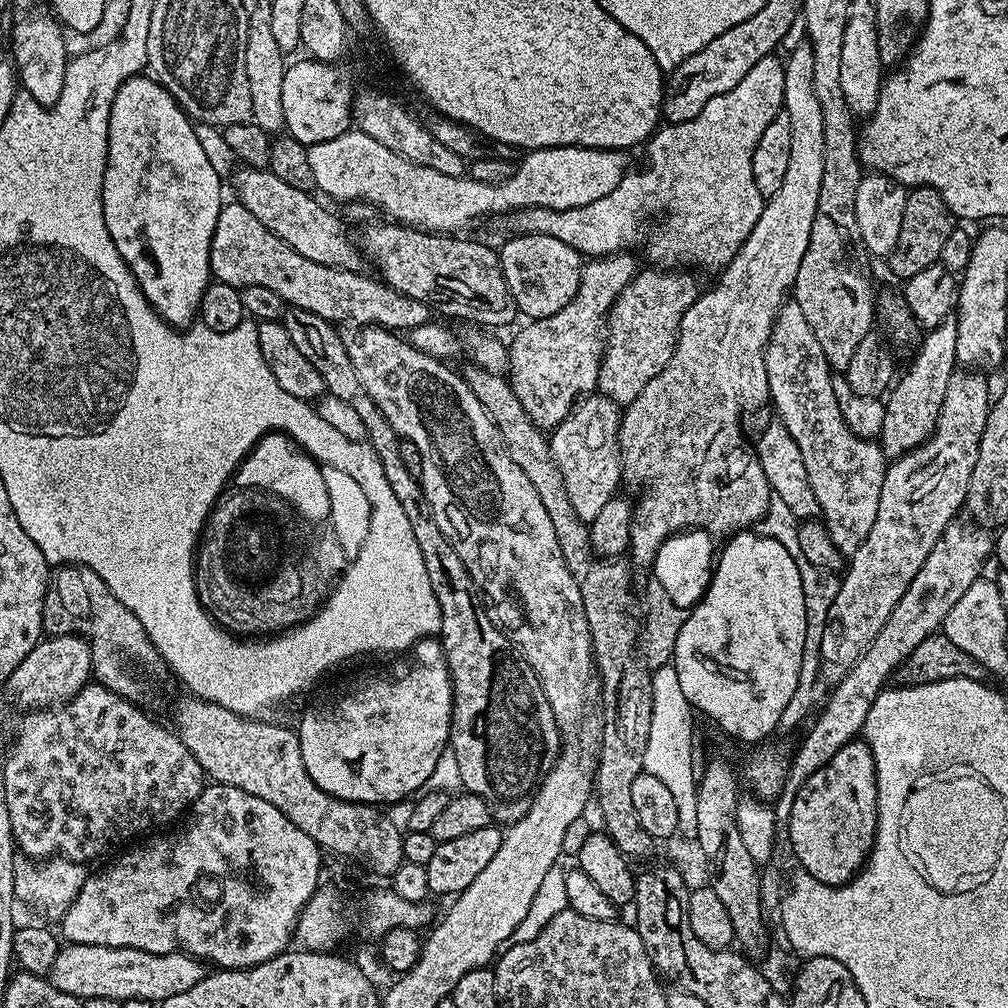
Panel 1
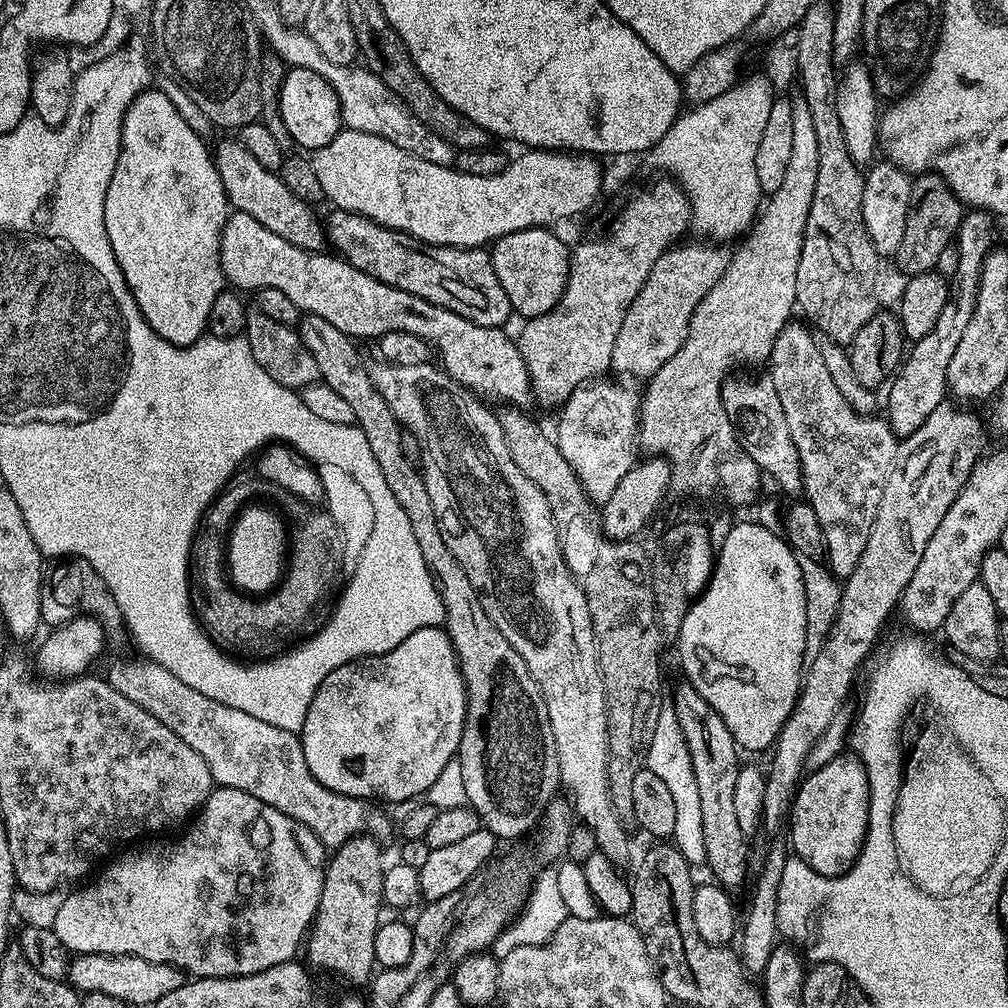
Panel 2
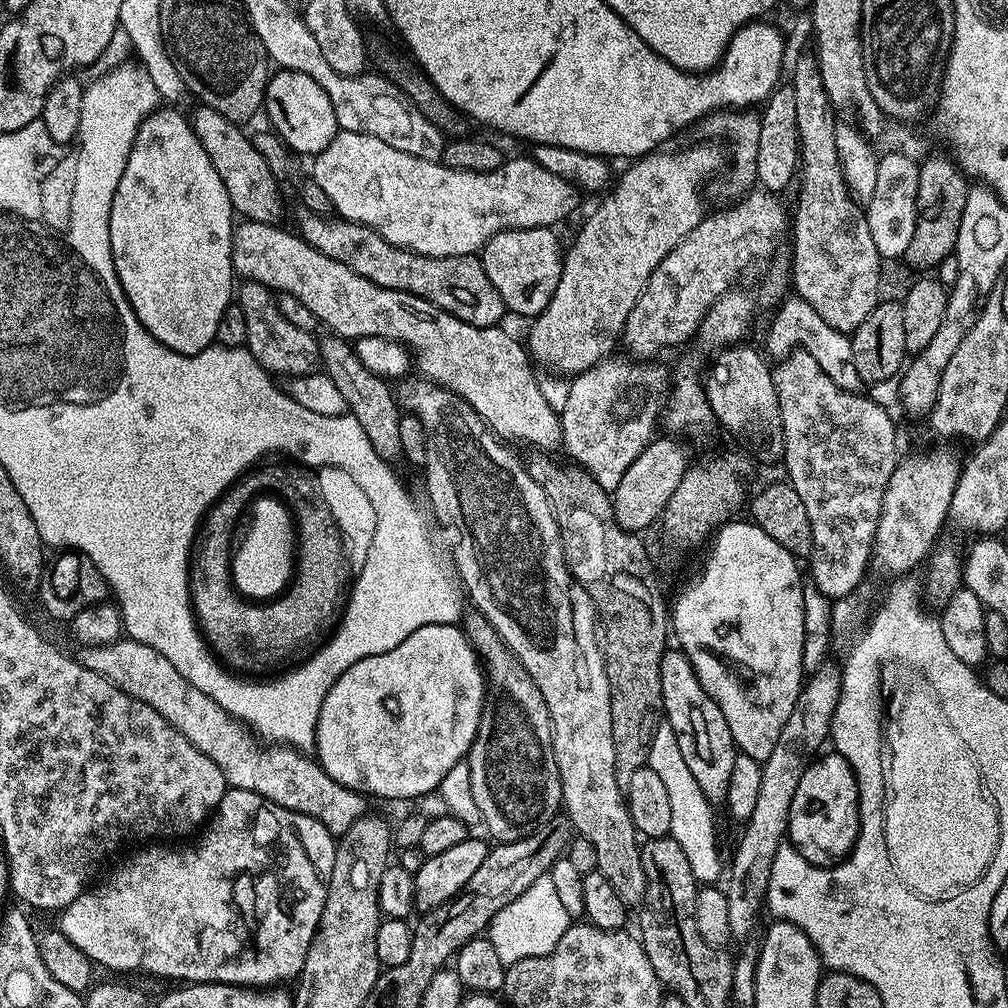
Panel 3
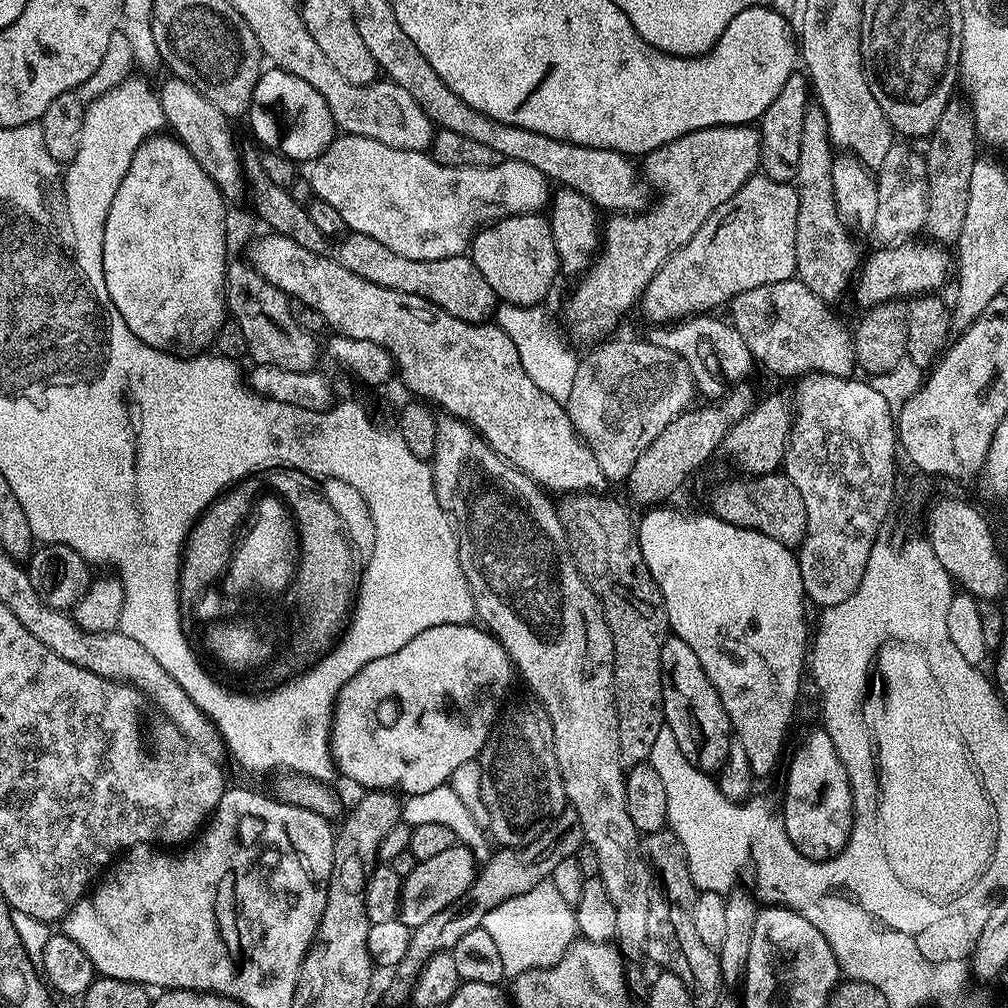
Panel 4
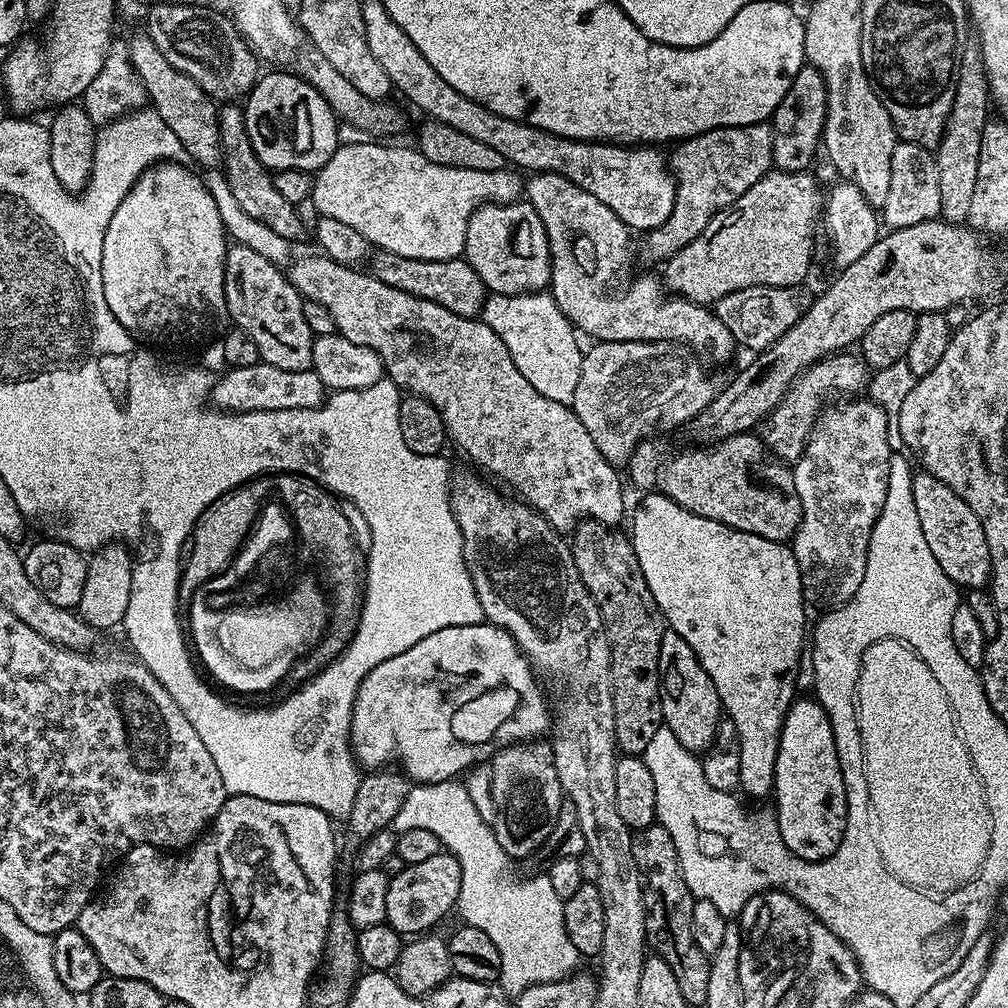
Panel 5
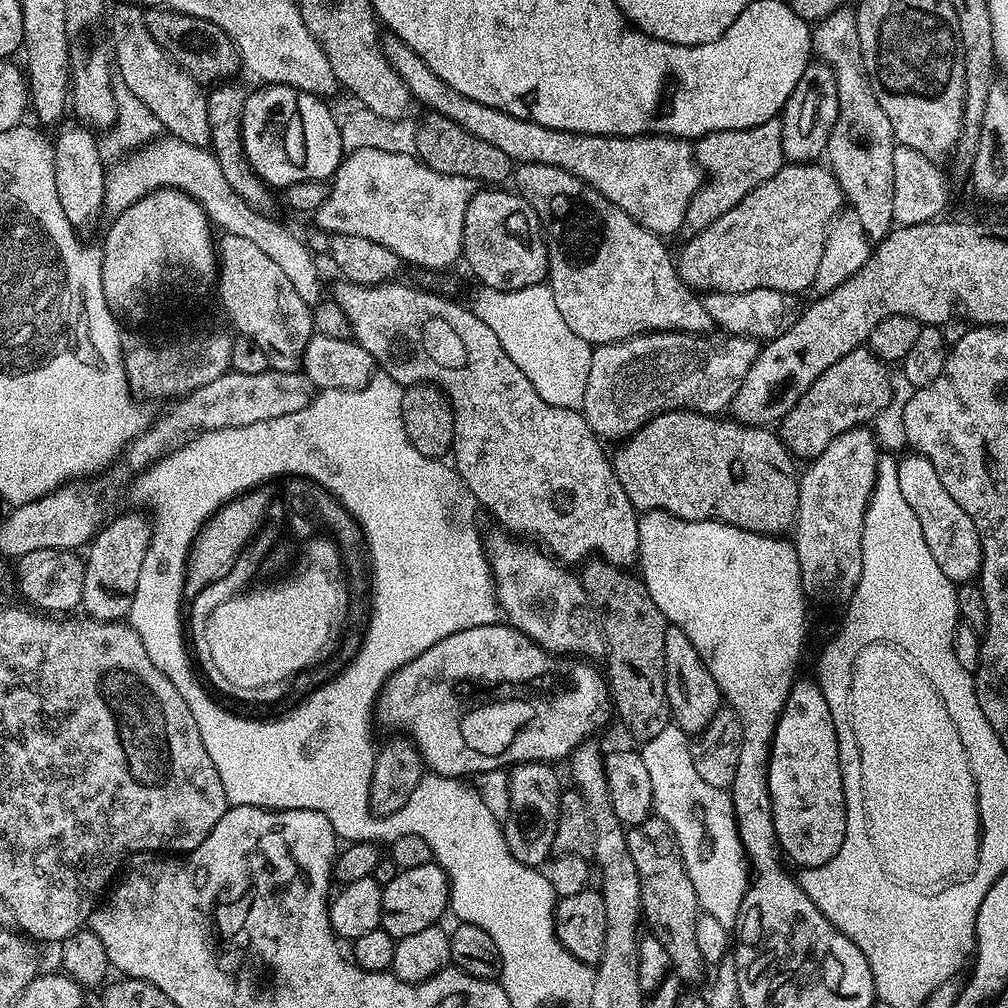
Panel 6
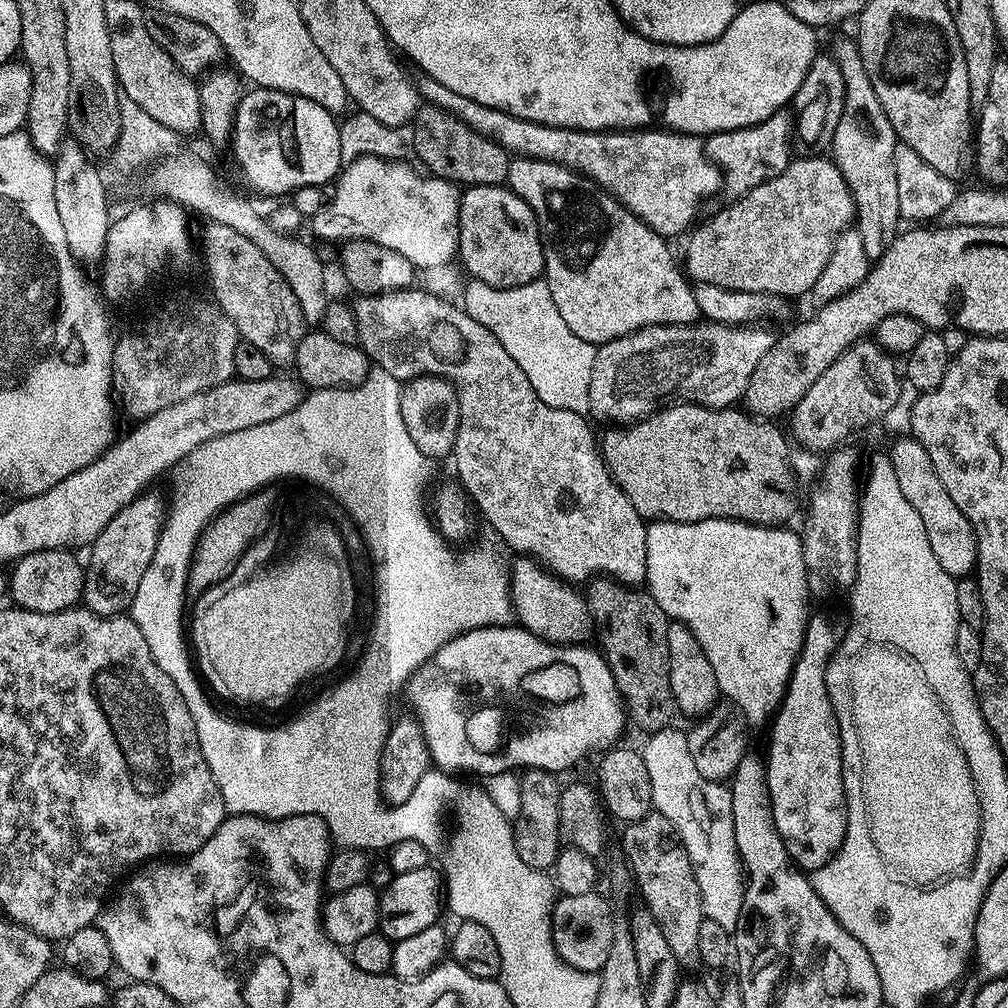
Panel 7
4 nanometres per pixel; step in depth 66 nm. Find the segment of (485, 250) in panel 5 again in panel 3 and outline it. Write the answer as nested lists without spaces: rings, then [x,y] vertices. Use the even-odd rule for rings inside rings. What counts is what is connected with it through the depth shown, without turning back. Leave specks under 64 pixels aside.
[[[510,228],[494,234],[484,243],[480,261],[490,282],[494,282],[494,290],[502,294],[502,302],[509,313],[535,318],[550,306],[564,265],[562,244],[560,248],[554,233],[552,228]]]

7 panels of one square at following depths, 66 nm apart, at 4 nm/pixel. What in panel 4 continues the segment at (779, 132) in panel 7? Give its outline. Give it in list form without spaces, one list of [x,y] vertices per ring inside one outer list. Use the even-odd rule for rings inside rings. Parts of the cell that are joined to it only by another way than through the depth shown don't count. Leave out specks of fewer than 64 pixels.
[[[715,124],[713,128],[703,128],[702,130],[694,130],[690,134],[686,134],[682,138],[678,138],[674,142],[666,142],[666,146],[658,146],[658,150],[654,150],[653,152],[648,153],[647,156],[643,157],[643,160],[642,160],[642,176],[643,176],[643,179],[645,181],[647,181],[647,183],[650,185],[651,191],[653,193],[655,193],[655,195],[656,195],[656,192],[657,192],[657,194],[660,195],[660,197],[658,197],[657,200],[656,200],[656,197],[655,197],[654,203],[651,205],[651,207],[649,207],[647,210],[645,210],[645,211],[643,211],[639,214],[616,214],[616,215],[613,215],[611,217],[611,219],[609,219],[609,220],[612,220],[612,221],[609,222],[609,224],[608,224],[608,221],[607,221],[607,223],[605,223],[603,225],[603,228],[602,228],[602,247],[599,249],[598,255],[595,257],[595,260],[597,259],[596,265],[594,265],[593,268],[592,268],[592,265],[591,265],[591,267],[589,267],[587,269],[587,271],[585,271],[583,273],[583,275],[581,275],[579,277],[579,279],[577,279],[577,280],[580,280],[580,279],[581,280],[577,282],[576,289],[573,290],[572,297],[569,298],[568,305],[566,305],[565,308],[564,308],[564,320],[565,320],[566,323],[568,323],[569,330],[572,331],[573,334],[576,335],[578,339],[580,339],[580,340],[592,340],[591,342],[599,341],[601,338],[607,337],[609,334],[612,334],[612,333],[607,334],[607,332],[612,332],[612,331],[615,330],[616,323],[619,322],[620,318],[630,308],[635,309],[637,307],[638,301],[644,295],[644,291],[646,290],[646,286],[650,286],[650,282],[654,278],[654,274],[658,274],[658,270],[661,268],[661,266],[663,266],[663,264],[665,262],[667,262],[667,260],[669,258],[671,258],[676,253],[676,251],[679,250],[679,248],[681,248],[682,246],[686,246],[686,242],[690,242],[690,238],[694,238],[694,234],[698,234],[698,230],[702,226],[702,222],[706,222],[706,218],[710,218],[710,214],[714,214],[714,210],[718,210],[718,206],[722,206],[722,202],[726,202],[730,198],[734,198],[734,194],[736,193],[736,191],[739,190],[739,188],[742,187],[742,185],[744,185],[744,183],[747,182],[747,180],[749,178],[751,178],[751,176],[757,175],[759,166],[760,166],[760,134],[759,134],[759,131],[757,131],[757,129],[755,127],[749,126],[747,124]]]

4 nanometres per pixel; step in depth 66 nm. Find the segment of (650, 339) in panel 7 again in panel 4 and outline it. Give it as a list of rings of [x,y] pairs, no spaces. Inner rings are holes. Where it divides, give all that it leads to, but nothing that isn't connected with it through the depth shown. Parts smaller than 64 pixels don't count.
[[[612,340],[600,342],[588,357],[581,359],[576,365],[574,386],[570,390],[570,398],[566,405],[568,417],[574,426],[576,435],[594,454],[595,461],[602,470],[605,481],[627,481],[630,470],[634,470],[634,462],[638,462],[638,454],[674,422],[693,403],[692,396],[697,395],[696,384],[692,381],[692,371],[683,356],[666,350],[662,346],[644,340]]]

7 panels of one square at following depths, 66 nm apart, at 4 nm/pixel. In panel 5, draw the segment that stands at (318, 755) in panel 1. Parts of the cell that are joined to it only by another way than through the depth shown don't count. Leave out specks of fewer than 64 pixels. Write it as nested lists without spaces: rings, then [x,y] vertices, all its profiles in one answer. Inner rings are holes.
[[[467,624],[466,626],[450,626],[434,630],[434,634],[426,634],[422,642],[414,642],[410,650],[402,650],[402,654],[394,654],[394,658],[386,658],[386,662],[378,662],[366,674],[366,678],[360,683],[360,689],[356,695],[356,701],[352,707],[352,753],[356,755],[357,761],[365,769],[380,770],[391,760],[397,760],[399,767],[406,773],[409,781],[417,785],[437,784],[443,780],[450,780],[459,777],[475,768],[476,765],[483,765],[491,761],[497,751],[509,744],[521,742],[536,742],[541,739],[544,731],[550,728],[550,704],[544,701],[544,692],[540,689],[541,681],[534,675],[534,669],[524,651],[522,651],[514,638],[504,628],[497,624]]]

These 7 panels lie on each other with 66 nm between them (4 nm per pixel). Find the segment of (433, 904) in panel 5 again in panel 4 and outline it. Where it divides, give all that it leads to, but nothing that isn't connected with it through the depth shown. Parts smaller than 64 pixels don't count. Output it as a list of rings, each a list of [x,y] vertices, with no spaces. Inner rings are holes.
[[[457,843],[450,850],[438,853],[435,858],[417,862],[414,870],[403,877],[400,885],[398,919],[410,929],[422,926],[434,914],[442,914],[452,904],[459,904],[467,897],[470,886],[476,881],[478,858],[471,848]]]

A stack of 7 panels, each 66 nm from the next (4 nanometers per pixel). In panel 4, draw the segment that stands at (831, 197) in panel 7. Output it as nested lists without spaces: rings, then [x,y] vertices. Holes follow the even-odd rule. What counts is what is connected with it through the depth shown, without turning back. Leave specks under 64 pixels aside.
[[[757,174],[751,176],[747,182],[739,188],[734,194],[734,198],[730,198],[726,202],[722,202],[722,206],[718,206],[718,210],[714,210],[714,214],[710,214],[710,218],[706,218],[706,222],[702,222],[702,226],[698,230],[698,234],[694,234],[694,238],[690,238],[690,242],[686,242],[686,246],[679,248],[676,253],[667,260],[658,270],[658,274],[654,274],[654,278],[650,282],[650,286],[646,286],[644,295],[639,301],[639,311],[644,311],[644,316],[656,326],[663,326],[669,322],[679,322],[690,316],[698,316],[701,314],[711,313],[713,310],[727,305],[738,294],[742,294],[746,290],[754,290],[754,286],[766,286],[770,282],[782,282],[790,280],[796,276],[796,219],[798,218],[798,196],[792,184],[783,184],[782,182],[774,182],[774,178]]]

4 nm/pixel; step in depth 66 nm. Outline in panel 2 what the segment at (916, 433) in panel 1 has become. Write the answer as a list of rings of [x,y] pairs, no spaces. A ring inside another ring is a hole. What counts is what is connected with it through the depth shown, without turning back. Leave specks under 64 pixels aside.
[[[983,210],[969,211],[960,222],[960,230],[954,241],[956,277],[954,275],[951,277],[946,306],[942,306],[942,314],[938,317],[934,330],[930,330],[930,334],[915,341],[907,349],[900,367],[886,388],[888,391],[886,419],[897,438],[914,434],[914,430],[918,430],[922,422],[926,422],[926,418],[930,418],[930,414],[934,414],[934,410],[938,410],[938,406],[945,403],[950,358],[954,358],[954,350],[958,350],[958,341],[966,331],[970,317],[974,315],[984,259],[997,243],[995,222],[997,223],[993,213]]]

